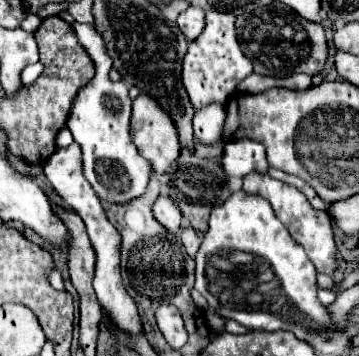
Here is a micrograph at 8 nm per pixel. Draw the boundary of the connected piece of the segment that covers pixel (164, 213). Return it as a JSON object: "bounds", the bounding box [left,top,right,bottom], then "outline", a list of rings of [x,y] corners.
{"bounds":[153,194,183,234],"outline":[[[161,194],[157,198],[157,202],[153,206],[153,214],[173,234],[177,234],[181,230],[181,226],[183,226],[183,214],[181,214],[181,210],[177,210],[175,202],[169,196],[165,196],[165,194]]]}

